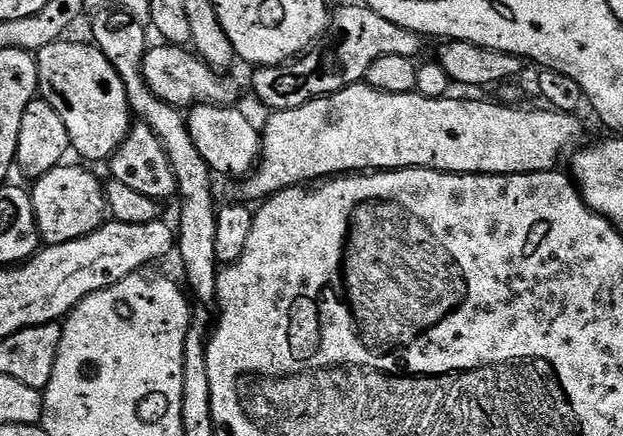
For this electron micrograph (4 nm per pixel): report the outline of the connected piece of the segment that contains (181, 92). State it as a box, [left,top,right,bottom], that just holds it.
[144,45,238,109]

